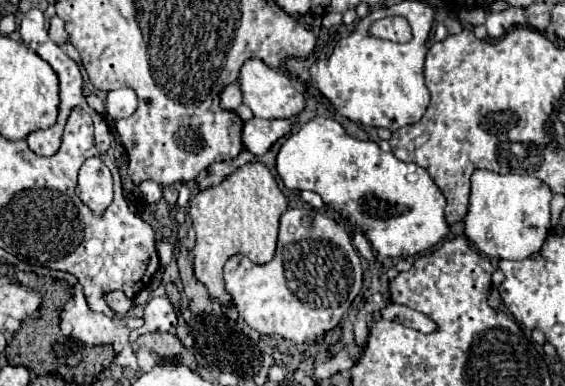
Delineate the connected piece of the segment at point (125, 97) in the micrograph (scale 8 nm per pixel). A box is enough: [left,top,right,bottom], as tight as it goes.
[107,89,139,121]

